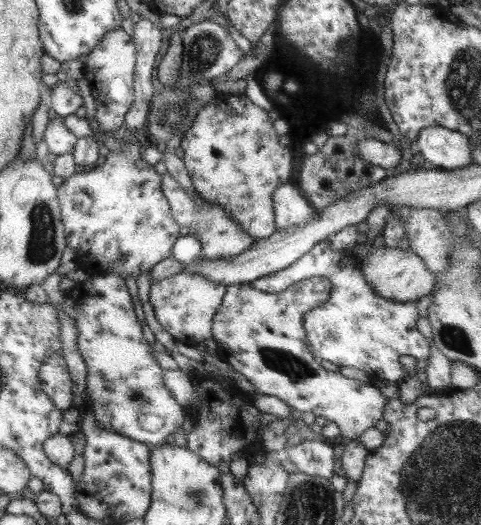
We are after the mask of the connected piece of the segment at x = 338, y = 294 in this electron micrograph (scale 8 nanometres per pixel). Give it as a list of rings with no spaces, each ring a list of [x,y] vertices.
[[[323,240],[317,245],[313,245],[310,251],[299,257],[297,261],[289,265],[282,271],[271,273],[265,277],[261,277],[253,281],[250,286],[253,289],[261,292],[281,292],[287,287],[296,284],[297,281],[311,279],[311,277],[323,277],[330,283],[330,294],[326,300],[317,305],[317,308],[310,310],[303,315],[302,328],[305,332],[305,339],[308,350],[315,359],[325,359],[329,363],[333,363],[339,367],[354,367],[365,371],[368,376],[383,379],[387,382],[397,383],[403,379],[405,370],[398,362],[402,356],[412,357],[415,361],[415,371],[424,371],[429,357],[429,347],[432,343],[427,341],[423,335],[417,332],[415,322],[418,319],[417,315],[417,300],[408,302],[396,302],[388,299],[383,299],[373,293],[373,289],[369,287],[369,283],[363,281],[361,277],[362,263],[352,253],[333,251],[329,242]]]

